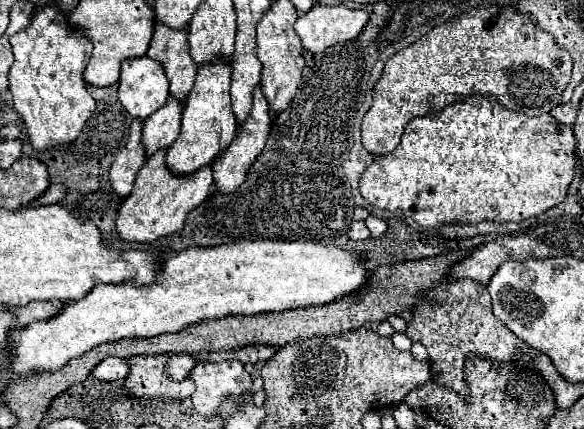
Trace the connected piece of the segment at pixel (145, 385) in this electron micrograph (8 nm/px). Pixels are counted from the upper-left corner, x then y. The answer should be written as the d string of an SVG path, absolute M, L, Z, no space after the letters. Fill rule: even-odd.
M168 354L141 355L128 359L130 375L124 379L124 387L138 399L162 397L162 399L178 399L191 397L195 391L192 380L176 381L166 375Z

